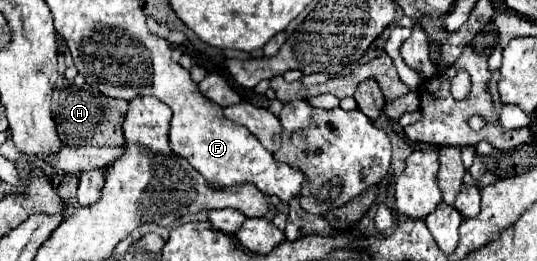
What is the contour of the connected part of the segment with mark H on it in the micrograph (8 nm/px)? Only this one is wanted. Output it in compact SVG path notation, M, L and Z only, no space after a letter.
M69 86L59 94L59 102L55 108L55 122L59 128L59 136L63 138L63 142L75 144L75 146L83 146L83 144L123 146L125 138L123 138L121 124L123 124L125 112L127 112L125 104L129 104L129 102L107 98L103 94L91 94L85 88Z

